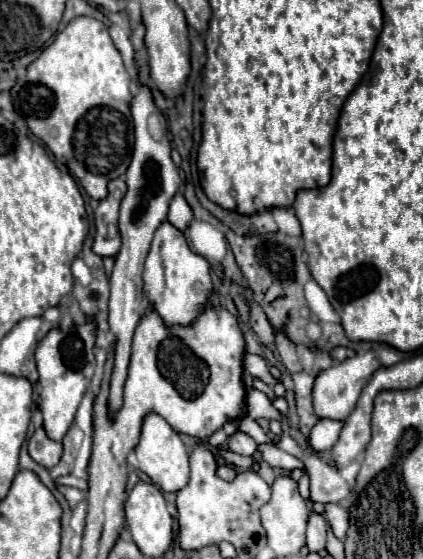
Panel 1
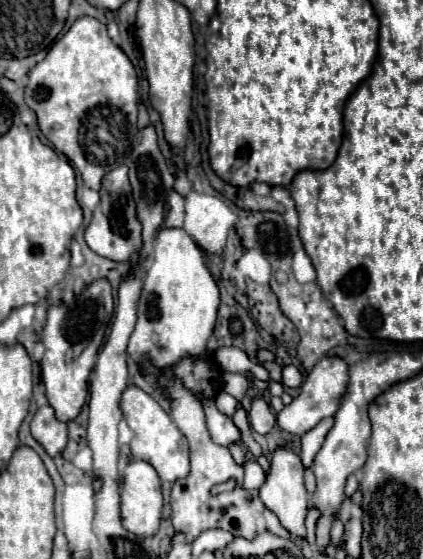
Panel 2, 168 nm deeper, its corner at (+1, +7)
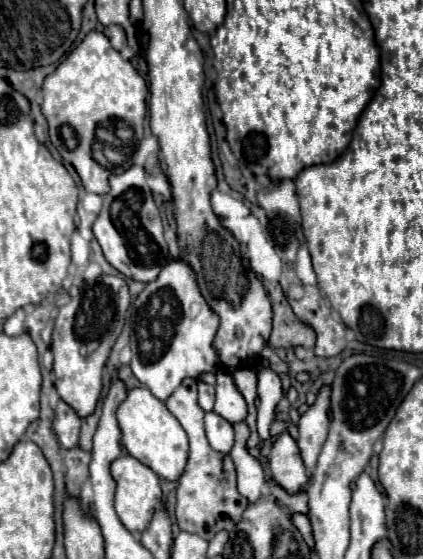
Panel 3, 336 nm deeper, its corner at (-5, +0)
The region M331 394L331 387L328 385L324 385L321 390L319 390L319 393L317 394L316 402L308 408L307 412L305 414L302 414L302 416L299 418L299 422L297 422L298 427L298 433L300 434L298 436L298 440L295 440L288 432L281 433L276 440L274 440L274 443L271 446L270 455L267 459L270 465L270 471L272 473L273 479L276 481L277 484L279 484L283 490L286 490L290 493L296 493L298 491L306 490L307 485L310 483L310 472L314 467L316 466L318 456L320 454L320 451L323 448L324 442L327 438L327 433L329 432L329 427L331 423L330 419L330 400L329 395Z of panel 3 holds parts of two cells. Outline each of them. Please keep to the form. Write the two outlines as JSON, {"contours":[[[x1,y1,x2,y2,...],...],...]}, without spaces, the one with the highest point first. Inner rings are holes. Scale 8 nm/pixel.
{"contours":[[[324,385,319,393,317,394,316,402,308,408,305,414,299,418,299,422,297,422,298,436,297,445,299,448,299,452,302,457,302,463,309,471,312,471,316,466,318,456,320,451,323,448,324,442,327,438,327,433,329,432,329,427,331,423,330,419,330,400,329,395,331,394,331,387,328,385]],[[288,432,281,433,271,446,267,459,273,479,290,493,306,490,310,472,302,463,297,440]]]}

